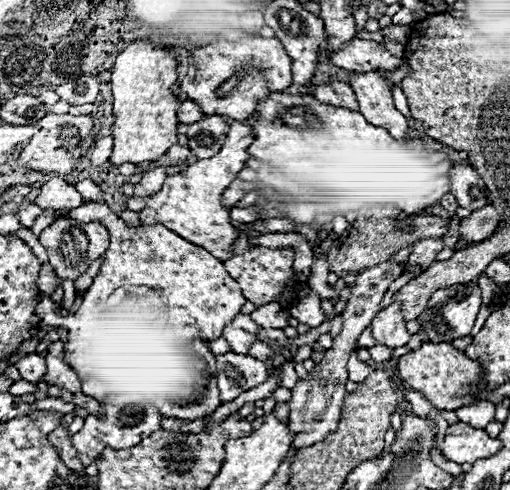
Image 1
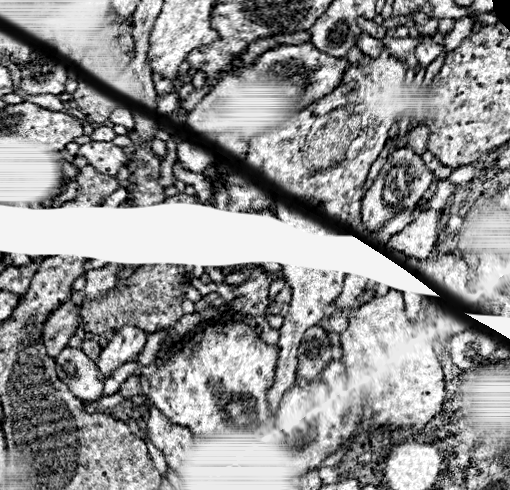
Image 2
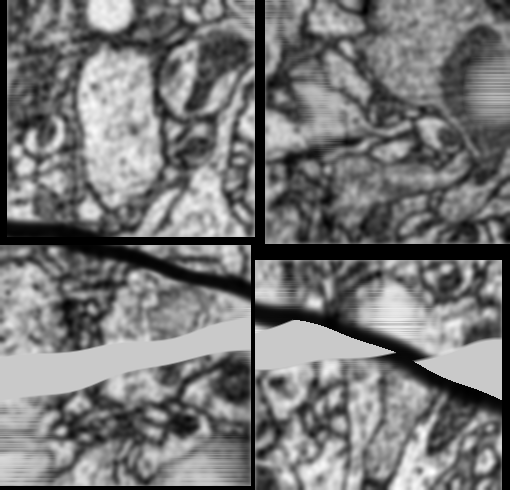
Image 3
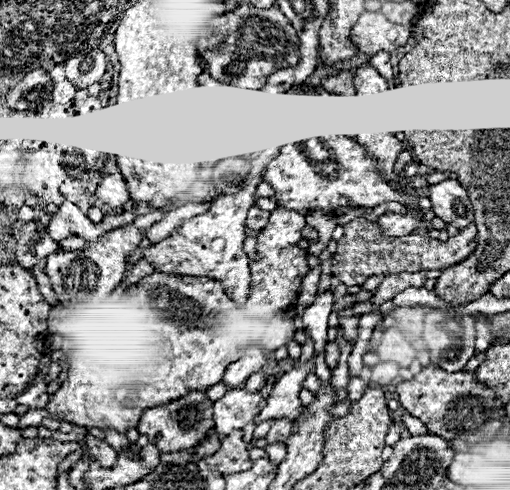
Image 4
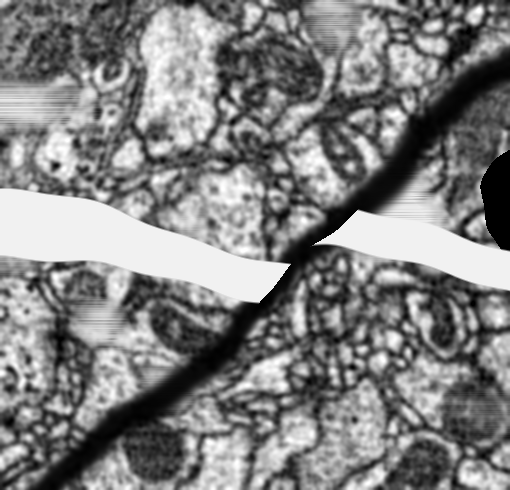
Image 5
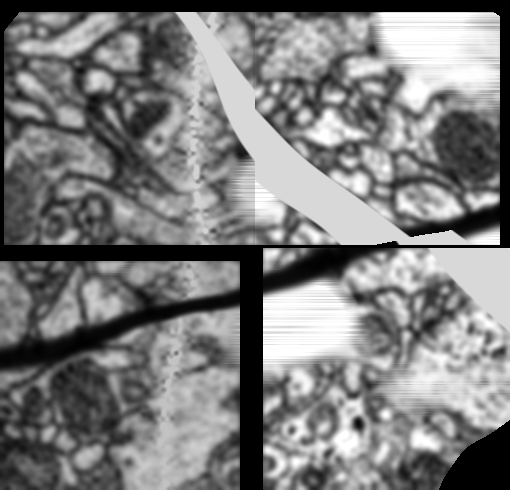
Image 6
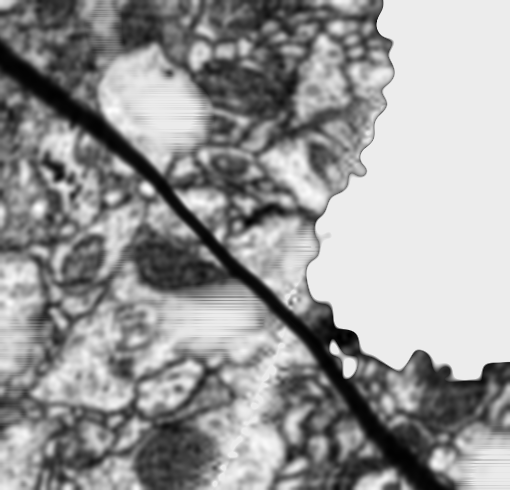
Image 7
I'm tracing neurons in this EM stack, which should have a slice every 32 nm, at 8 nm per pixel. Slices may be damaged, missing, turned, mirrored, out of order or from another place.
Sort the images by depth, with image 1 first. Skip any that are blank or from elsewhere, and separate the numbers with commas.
1, 2, 3, 4, 5, 6, 7

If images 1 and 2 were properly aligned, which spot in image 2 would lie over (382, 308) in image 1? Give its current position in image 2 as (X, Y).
(123, 171)

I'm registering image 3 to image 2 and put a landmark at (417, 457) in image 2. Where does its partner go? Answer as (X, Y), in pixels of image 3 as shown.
(106, 20)

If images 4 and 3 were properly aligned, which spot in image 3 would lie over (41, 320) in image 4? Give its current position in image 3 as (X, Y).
(57, 293)

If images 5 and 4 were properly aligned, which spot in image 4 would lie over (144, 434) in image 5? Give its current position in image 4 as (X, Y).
(171, 480)

